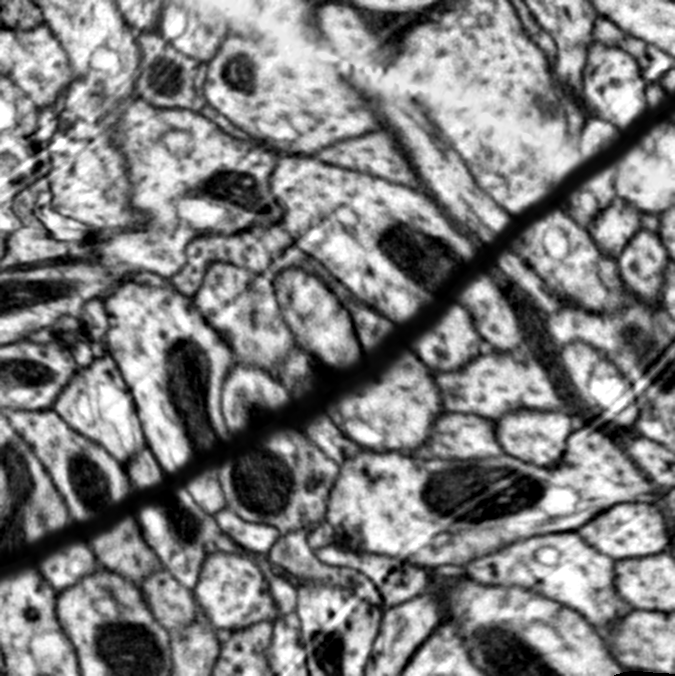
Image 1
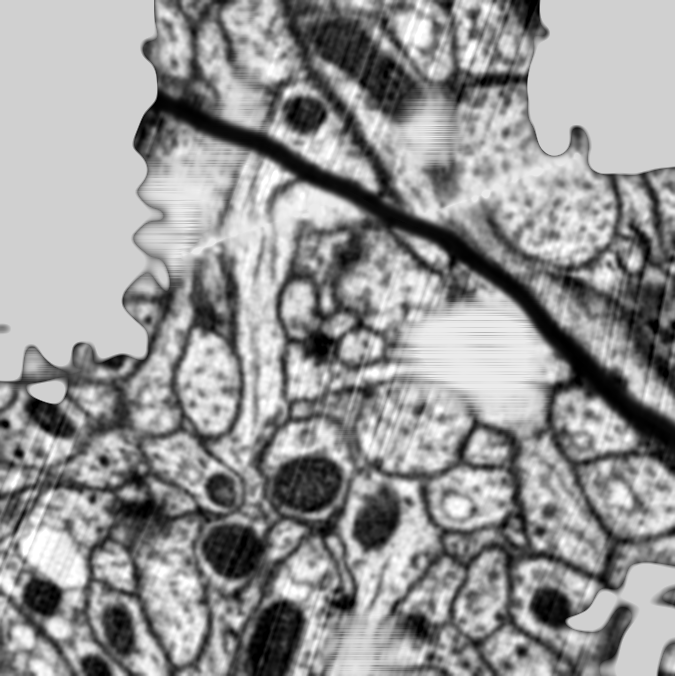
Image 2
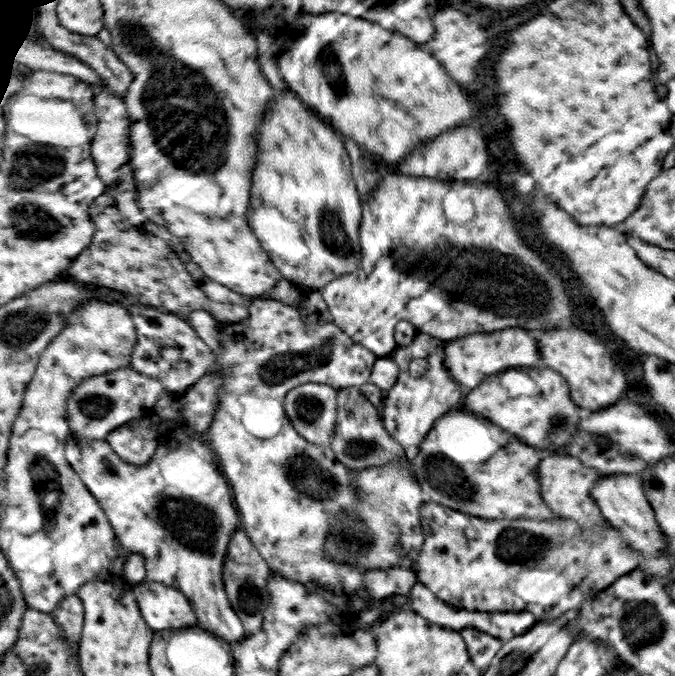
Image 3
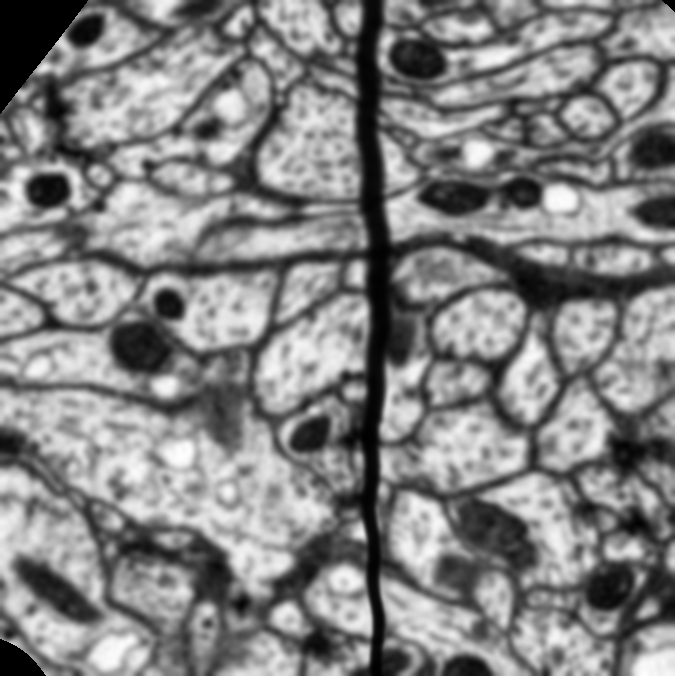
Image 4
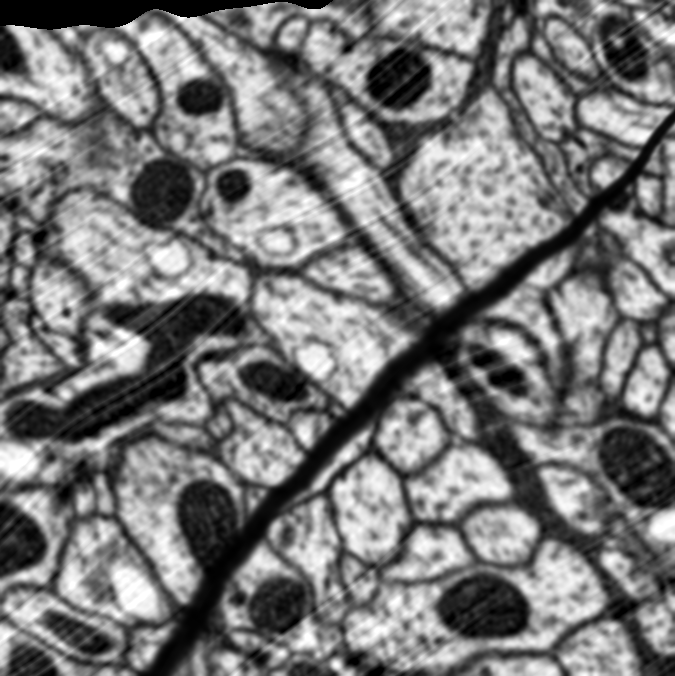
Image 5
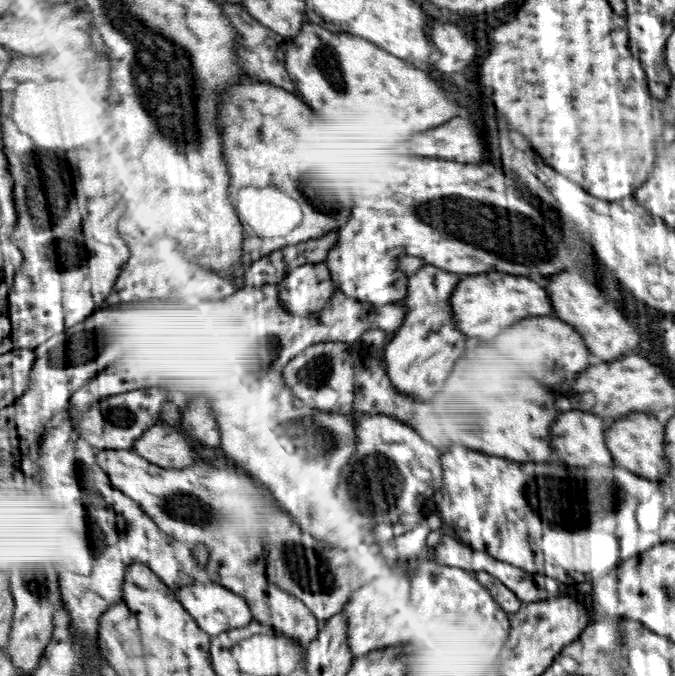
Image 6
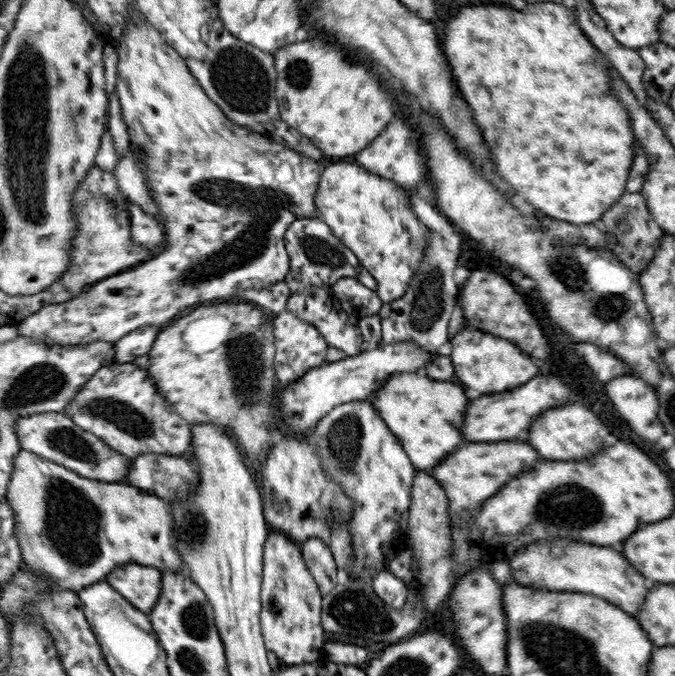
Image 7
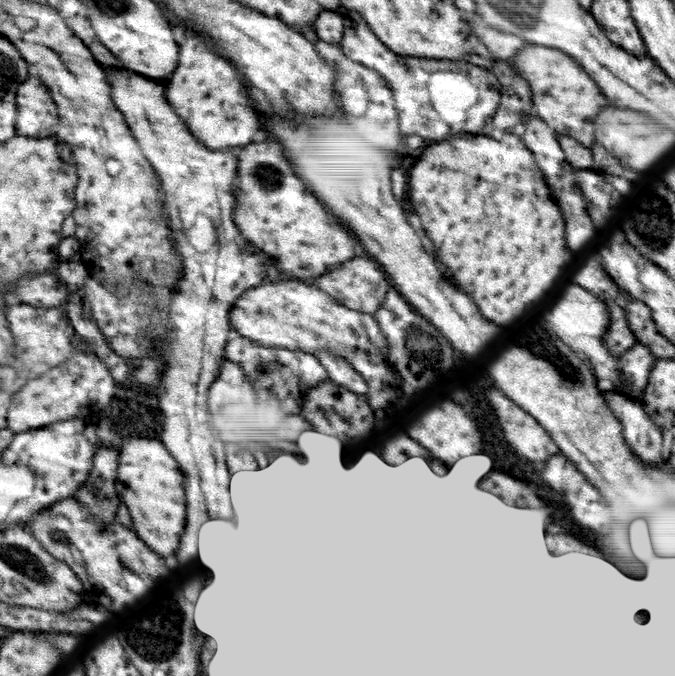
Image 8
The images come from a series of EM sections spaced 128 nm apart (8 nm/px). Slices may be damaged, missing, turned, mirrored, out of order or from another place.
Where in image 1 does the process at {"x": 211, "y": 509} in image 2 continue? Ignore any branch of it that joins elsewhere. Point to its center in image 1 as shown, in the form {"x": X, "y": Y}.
{"x": 105, "y": 405}

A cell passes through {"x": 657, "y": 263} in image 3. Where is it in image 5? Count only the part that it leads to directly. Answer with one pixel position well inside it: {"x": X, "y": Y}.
{"x": 622, "y": 349}

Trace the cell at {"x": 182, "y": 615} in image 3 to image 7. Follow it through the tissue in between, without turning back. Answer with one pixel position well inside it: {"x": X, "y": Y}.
{"x": 141, "y": 586}

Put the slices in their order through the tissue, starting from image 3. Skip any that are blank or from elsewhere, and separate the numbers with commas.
3, 6, 1, 5, 7, 4, 8, 2

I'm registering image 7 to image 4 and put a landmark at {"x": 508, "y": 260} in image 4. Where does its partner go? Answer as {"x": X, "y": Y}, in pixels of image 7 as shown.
{"x": 542, "y": 336}

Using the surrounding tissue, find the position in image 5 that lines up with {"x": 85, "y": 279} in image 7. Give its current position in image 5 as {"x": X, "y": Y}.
{"x": 13, "y": 383}

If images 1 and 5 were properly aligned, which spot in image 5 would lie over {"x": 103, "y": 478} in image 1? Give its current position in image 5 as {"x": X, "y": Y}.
{"x": 119, "y": 639}

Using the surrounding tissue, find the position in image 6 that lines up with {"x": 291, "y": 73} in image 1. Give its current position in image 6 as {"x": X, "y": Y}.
{"x": 368, "y": 70}

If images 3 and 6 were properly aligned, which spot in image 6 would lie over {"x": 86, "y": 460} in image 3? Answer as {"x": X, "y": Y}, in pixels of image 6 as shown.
{"x": 118, "y": 469}

